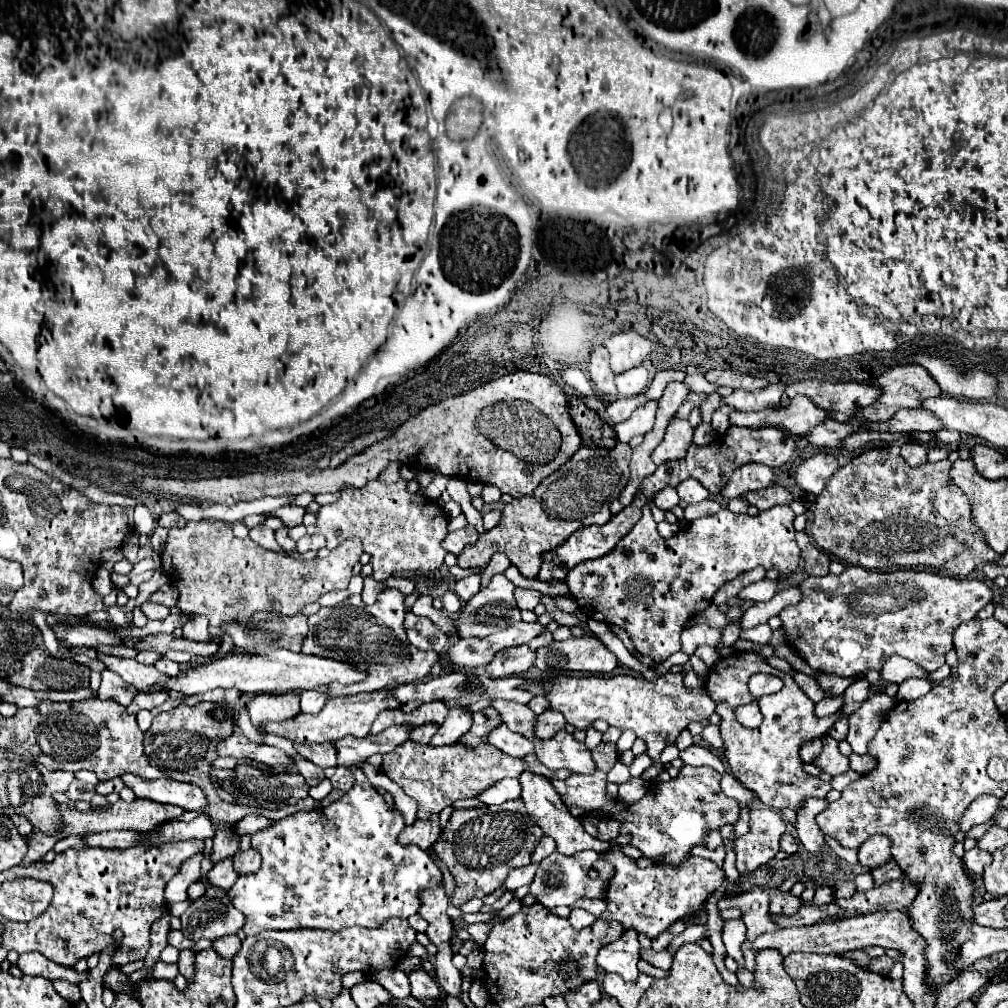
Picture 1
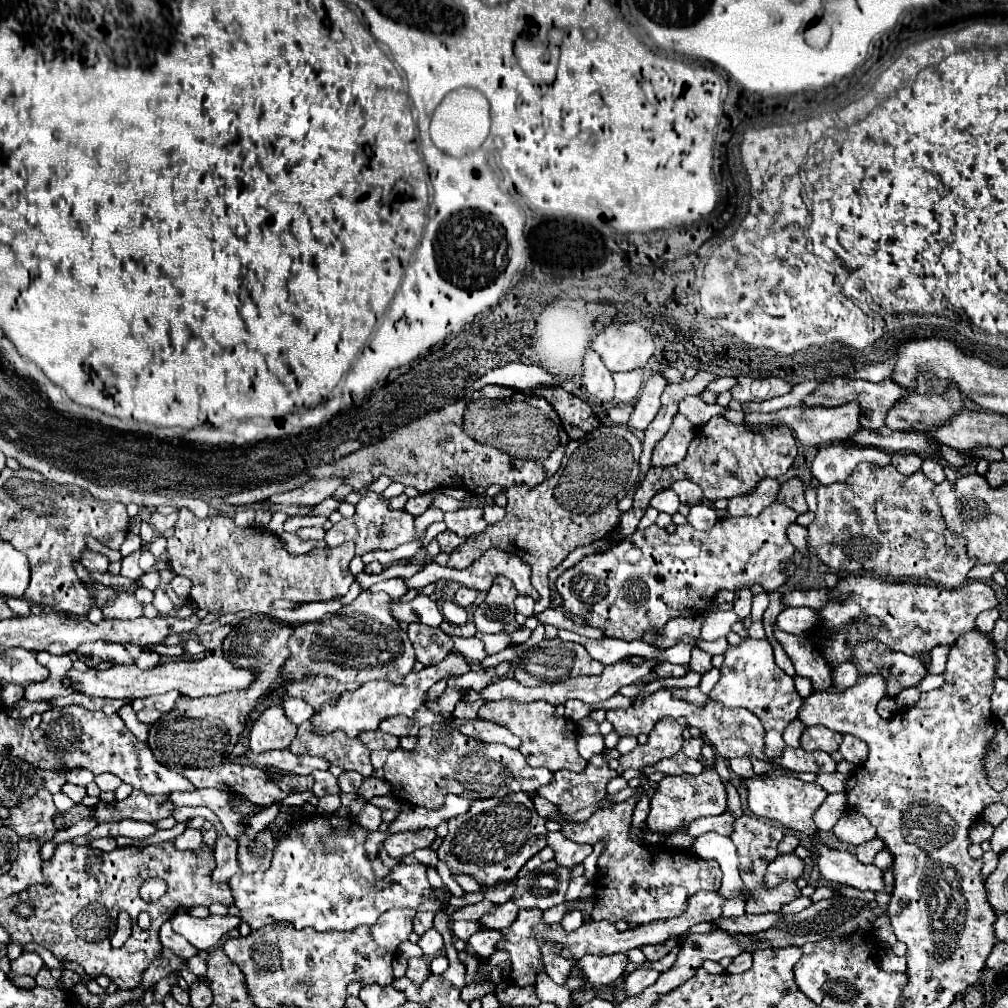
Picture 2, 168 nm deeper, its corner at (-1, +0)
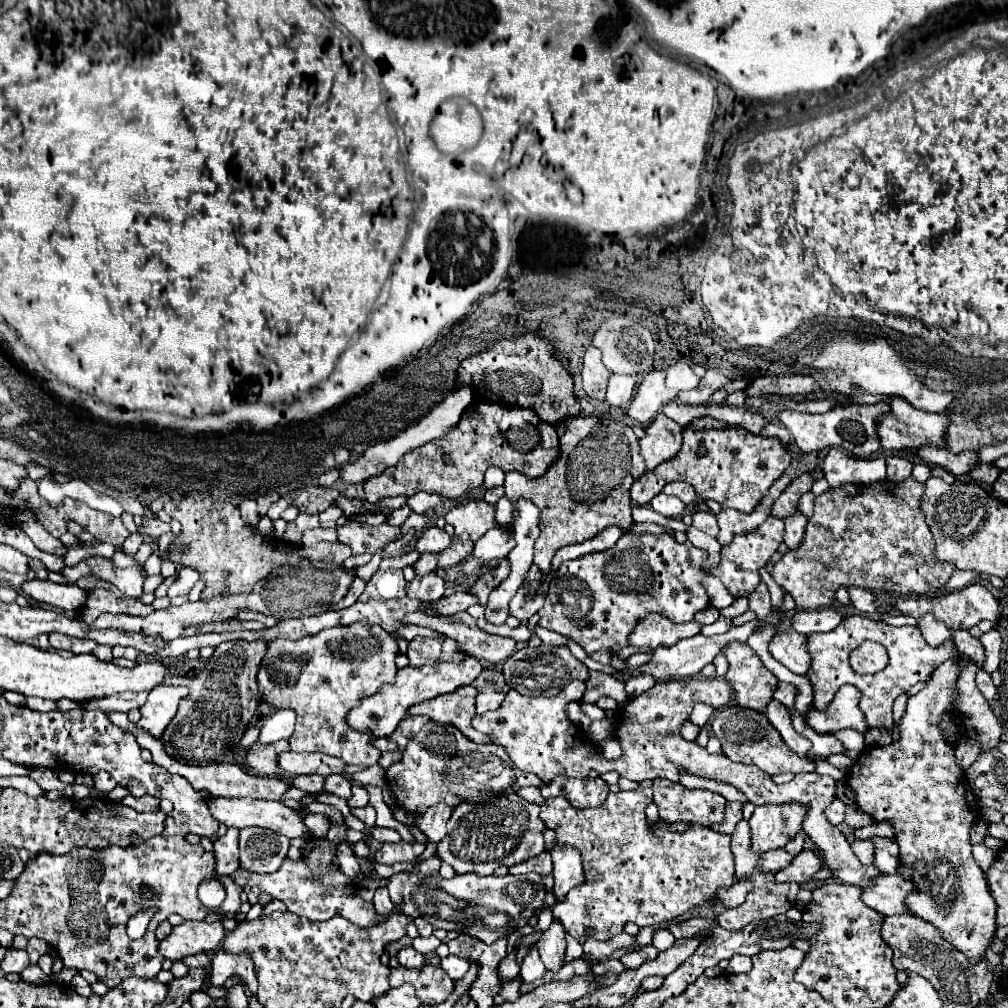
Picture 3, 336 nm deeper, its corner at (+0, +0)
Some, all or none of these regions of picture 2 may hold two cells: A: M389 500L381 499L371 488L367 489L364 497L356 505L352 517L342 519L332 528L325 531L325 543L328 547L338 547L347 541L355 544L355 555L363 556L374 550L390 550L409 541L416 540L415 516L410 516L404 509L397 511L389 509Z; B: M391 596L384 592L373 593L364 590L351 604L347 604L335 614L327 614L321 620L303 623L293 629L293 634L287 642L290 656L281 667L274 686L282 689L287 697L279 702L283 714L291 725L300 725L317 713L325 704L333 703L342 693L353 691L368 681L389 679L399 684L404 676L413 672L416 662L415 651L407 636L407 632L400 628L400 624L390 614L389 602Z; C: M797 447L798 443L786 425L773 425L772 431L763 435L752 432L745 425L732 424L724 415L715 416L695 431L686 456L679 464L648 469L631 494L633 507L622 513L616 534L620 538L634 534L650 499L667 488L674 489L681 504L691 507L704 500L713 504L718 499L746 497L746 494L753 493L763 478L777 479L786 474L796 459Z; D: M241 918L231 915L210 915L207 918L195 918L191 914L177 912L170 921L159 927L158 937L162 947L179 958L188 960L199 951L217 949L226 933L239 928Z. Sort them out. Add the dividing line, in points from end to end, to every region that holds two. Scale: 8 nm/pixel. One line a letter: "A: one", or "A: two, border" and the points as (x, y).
A: one
B: two, border (287, 697), (300, 697), (315, 712)
C: two, border (671, 487), (678, 479), (689, 479), (701, 490), (704, 499)
D: two, border (170, 921), (171, 926), (199, 950)

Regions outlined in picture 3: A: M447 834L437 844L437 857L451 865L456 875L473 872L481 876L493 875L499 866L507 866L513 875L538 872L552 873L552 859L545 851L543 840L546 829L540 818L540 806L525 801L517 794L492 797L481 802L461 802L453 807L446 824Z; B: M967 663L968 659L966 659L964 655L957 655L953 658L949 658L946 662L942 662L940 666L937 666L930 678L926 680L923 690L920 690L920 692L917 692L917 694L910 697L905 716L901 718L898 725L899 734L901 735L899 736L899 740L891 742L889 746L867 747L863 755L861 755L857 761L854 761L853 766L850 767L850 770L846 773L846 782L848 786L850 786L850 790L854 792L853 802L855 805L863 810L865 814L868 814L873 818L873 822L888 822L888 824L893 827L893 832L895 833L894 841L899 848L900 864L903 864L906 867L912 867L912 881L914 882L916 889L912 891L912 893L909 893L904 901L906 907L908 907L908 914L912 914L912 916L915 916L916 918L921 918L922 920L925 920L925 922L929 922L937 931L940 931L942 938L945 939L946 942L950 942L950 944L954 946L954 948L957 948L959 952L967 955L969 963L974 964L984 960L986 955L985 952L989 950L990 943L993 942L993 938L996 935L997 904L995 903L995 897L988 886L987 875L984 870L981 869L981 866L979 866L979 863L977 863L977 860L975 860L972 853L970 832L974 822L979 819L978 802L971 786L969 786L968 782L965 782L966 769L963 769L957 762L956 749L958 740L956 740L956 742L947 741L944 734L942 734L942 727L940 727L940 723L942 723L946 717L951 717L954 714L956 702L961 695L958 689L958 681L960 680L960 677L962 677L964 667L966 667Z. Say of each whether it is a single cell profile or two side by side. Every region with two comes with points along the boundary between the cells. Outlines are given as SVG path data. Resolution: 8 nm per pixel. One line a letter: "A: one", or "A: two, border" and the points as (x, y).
A: two, border (544, 851), (526, 859), (509, 867)
B: one

